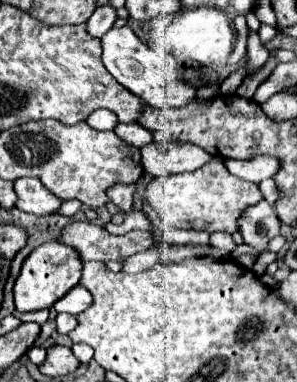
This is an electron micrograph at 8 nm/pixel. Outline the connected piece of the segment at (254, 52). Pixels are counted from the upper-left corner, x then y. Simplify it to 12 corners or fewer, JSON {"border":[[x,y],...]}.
{"border":[[248,32],[248,72],[266,64],[270,52]]}

